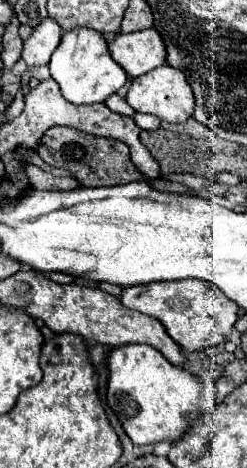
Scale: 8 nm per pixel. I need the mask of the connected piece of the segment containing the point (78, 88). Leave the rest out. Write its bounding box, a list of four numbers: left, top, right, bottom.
[49,27,127,105]

